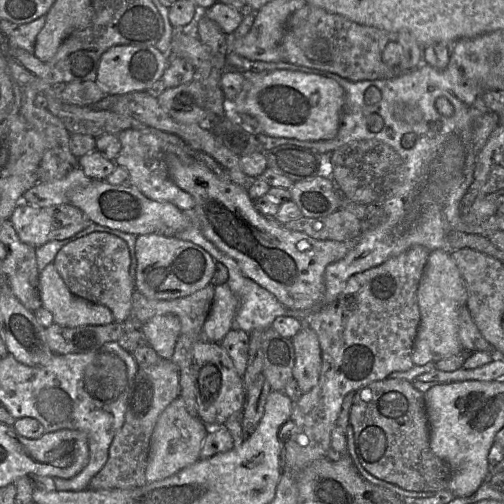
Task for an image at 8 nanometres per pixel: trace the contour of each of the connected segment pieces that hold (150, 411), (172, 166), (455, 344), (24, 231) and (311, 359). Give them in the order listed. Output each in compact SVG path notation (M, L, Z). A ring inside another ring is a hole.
M161 359L157 364L139 367L128 398L124 424L114 436L107 462L91 479L89 489L130 489L148 483L145 474L151 437L162 412L180 397L179 374L177 365L171 359Z
M167 154L165 161L172 181L193 197L193 208L203 236L220 251L233 258L244 276L268 290L287 308L307 310L321 307L325 293L325 268L342 259L355 245L356 240L318 240L305 233L287 229L275 217L267 217L258 211L247 188L223 180L202 162L183 162L175 154Z
M434 250L429 253L417 291L420 323L412 350L416 366L436 363L463 351L458 337L460 308L466 305L467 291L460 272L450 253Z
M22 202L15 207L9 220L20 240L34 248L50 240L49 234L53 227L43 208Z
M304 326L293 337L295 352L293 378L298 382L302 393L310 391L319 380L322 358L319 340L315 331Z

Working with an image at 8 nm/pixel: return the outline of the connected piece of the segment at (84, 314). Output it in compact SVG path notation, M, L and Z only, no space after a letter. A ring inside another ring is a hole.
M53 262L39 273L39 291L42 307L50 311L54 323L60 326L106 325L114 322L108 307L71 293Z

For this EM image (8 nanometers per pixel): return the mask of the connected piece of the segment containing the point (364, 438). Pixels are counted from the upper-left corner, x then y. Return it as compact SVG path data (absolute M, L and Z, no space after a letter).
M404 379L370 383L353 394L350 425L361 466L372 476L412 492L447 490L450 467L430 447L430 428L424 393Z

